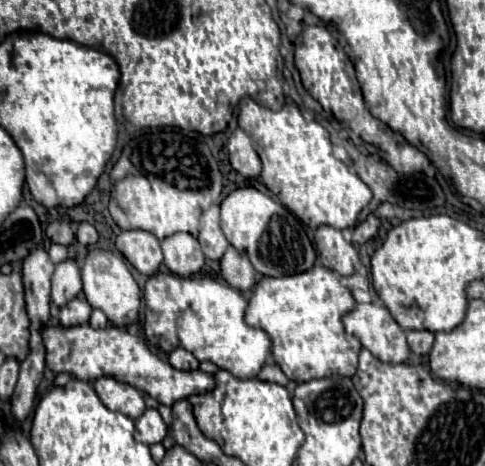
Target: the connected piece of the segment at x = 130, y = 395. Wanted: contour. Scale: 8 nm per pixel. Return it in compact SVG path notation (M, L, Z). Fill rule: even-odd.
M99 378L99 380L95 380L93 386L95 386L101 402L113 412L121 412L121 414L137 420L147 408L143 394L129 384L121 384L113 378Z

